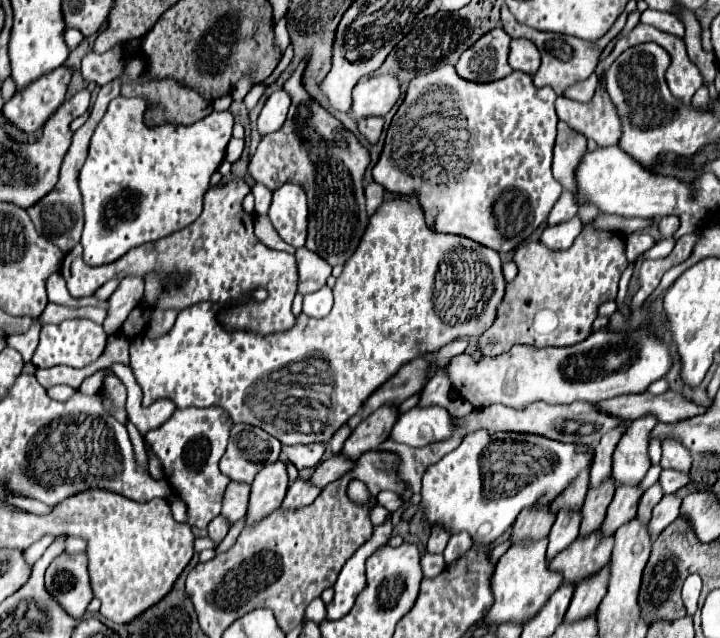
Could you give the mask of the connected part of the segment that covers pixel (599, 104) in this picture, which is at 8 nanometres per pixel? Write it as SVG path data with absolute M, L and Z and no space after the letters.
M598 88L588 106L570 102L566 96L558 96L556 114L586 138L592 138L598 146L612 146L618 142L620 122L606 88Z

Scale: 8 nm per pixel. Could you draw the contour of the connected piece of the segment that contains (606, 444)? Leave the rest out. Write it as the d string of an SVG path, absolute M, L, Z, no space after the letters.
M612 430L596 446L596 456L594 456L594 462L592 462L592 468L590 468L590 488L598 488L604 480L610 478L612 452L614 452L614 448L616 448L622 432L624 430Z

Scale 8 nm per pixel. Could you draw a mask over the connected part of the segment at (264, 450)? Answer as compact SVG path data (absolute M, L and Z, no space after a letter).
M234 424L228 448L220 460L220 470L234 482L251 484L254 476L280 456L282 444L262 428Z

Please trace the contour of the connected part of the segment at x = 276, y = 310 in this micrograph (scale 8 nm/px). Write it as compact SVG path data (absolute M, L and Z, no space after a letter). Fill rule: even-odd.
M242 180L210 188L204 194L204 210L196 222L192 222L184 230L170 234L168 238L160 238L158 242L148 242L146 246L128 250L122 258L106 266L86 266L82 260L80 244L74 246L74 250L66 254L60 270L70 294L74 298L92 296L104 282L112 278L146 278L150 272L156 272L162 282L158 298L154 300L154 304L140 304L138 308L134 308L122 325L121 333L130 340L146 332L146 324L156 310L180 312L204 300L222 304L222 308L218 310L218 322L226 330L254 330L256 334L264 336L290 330L296 322L292 314L292 300L296 296L298 280L296 260L286 252L268 248L256 238L254 214L248 214L242 208L242 200L248 192L250 186ZM256 286L268 290L268 298L264 302L256 302L252 296L246 296Z

